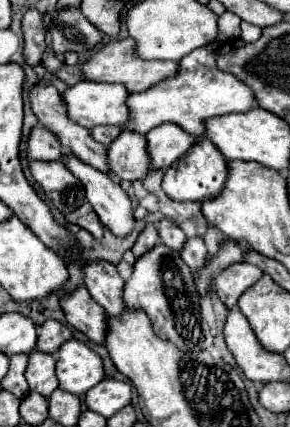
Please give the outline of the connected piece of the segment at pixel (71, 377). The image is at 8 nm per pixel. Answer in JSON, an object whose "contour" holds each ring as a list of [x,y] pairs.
{"contour":[[[70,339],[58,351],[56,377],[60,381],[60,389],[74,395],[84,395],[104,379],[104,365],[100,355],[86,343]]]}

